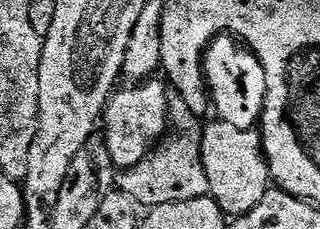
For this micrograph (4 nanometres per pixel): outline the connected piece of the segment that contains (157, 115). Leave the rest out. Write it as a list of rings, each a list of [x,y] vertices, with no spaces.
[[[148,78],[127,86],[131,88],[120,87],[111,93],[108,106],[103,109],[101,117],[101,135],[116,169],[134,170],[143,160],[150,157],[160,141],[168,135],[173,100],[171,96],[167,97],[169,88],[163,80],[162,82],[159,78]]]

